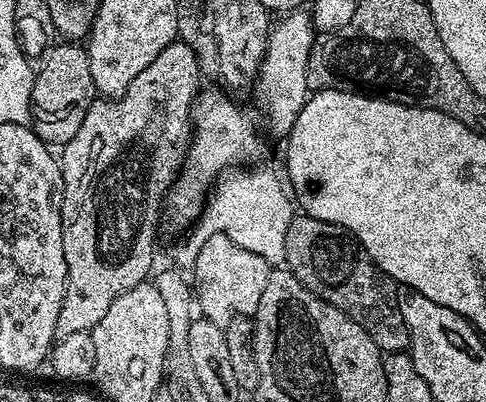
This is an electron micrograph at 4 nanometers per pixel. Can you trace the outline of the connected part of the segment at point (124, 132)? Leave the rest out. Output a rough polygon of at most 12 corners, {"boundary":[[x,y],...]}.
{"boundary":[[174,41],[58,158],[66,293],[91,331],[153,274],[202,87]]}

